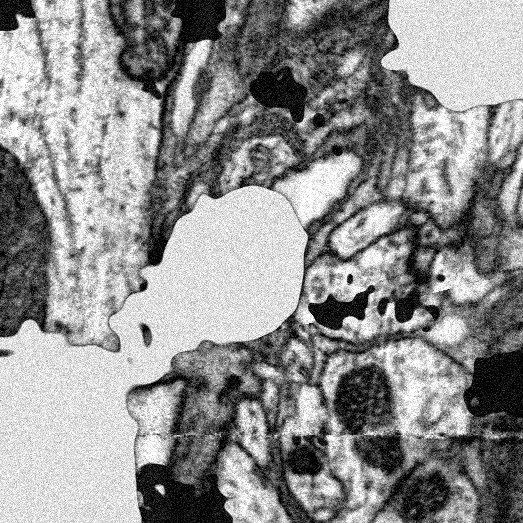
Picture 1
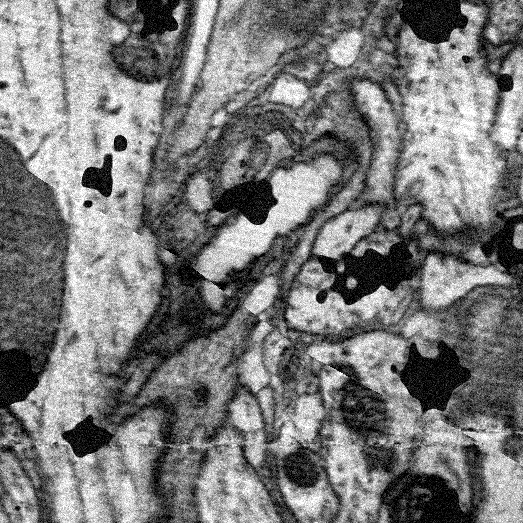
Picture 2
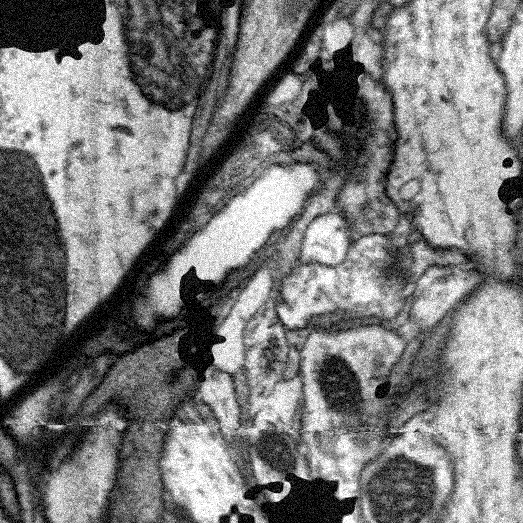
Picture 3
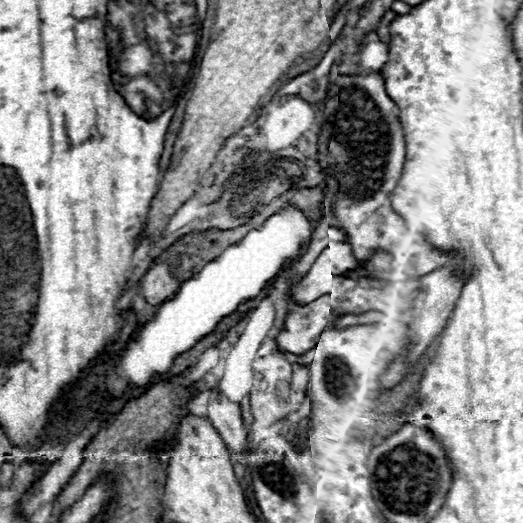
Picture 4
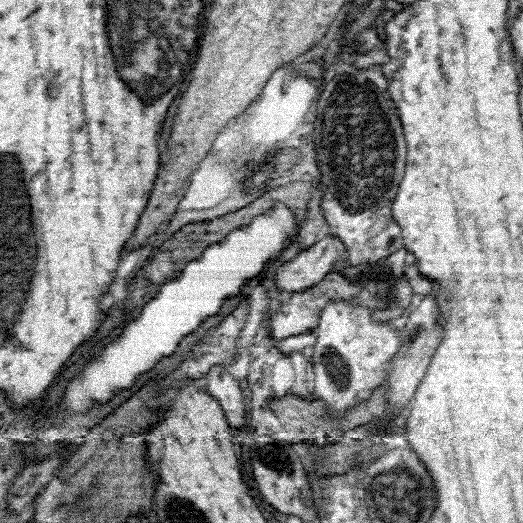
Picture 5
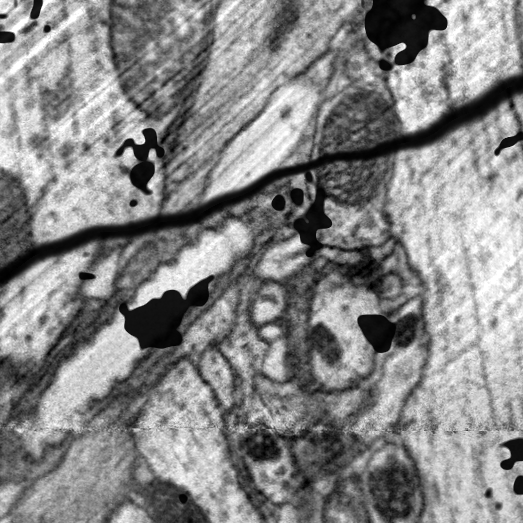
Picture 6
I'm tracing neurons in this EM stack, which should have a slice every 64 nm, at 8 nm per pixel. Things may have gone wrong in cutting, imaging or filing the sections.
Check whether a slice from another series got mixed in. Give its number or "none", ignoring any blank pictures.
none

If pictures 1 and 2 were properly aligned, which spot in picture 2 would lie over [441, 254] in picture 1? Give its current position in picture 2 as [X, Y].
[440, 245]

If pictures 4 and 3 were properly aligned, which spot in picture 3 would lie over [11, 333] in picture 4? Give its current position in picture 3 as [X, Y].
[34, 332]

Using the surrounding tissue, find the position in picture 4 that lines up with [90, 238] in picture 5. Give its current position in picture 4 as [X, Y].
[87, 256]

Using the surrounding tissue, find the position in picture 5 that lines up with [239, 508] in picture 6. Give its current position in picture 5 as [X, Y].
[242, 515]

